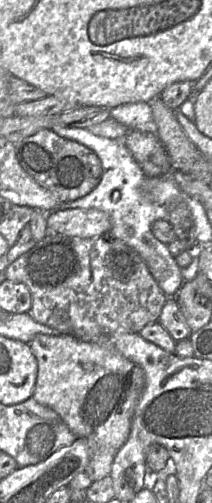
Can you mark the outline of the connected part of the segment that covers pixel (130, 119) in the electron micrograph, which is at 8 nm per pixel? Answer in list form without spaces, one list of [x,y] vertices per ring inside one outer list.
[[[147,102],[126,103],[109,109],[111,117],[126,125],[130,130],[157,134],[151,107]]]

